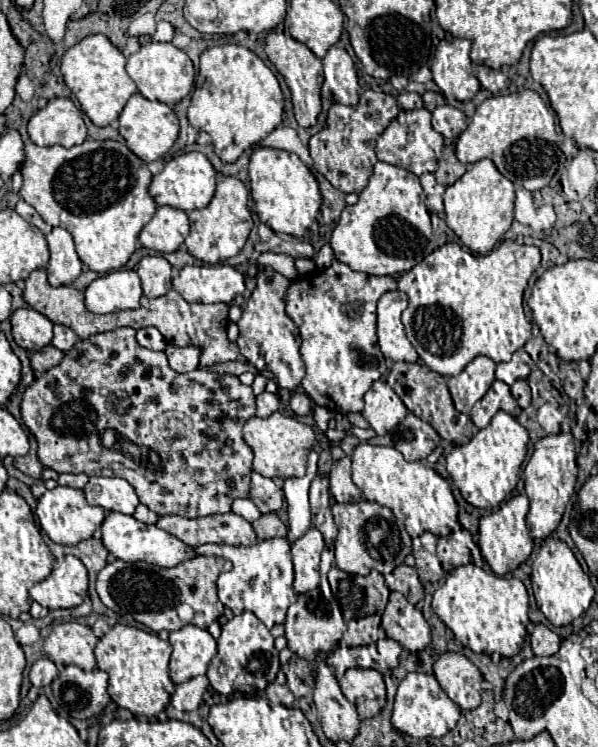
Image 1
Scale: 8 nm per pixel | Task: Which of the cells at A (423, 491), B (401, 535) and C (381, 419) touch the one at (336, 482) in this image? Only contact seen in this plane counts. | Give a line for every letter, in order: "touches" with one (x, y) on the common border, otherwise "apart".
A: touches (355, 483)
B: touches (349, 502)
C: apart

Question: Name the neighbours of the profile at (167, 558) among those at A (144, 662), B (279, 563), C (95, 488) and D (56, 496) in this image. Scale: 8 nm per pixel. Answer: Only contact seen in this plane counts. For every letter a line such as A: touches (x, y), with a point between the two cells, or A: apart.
A: apart
B: touches (196, 551)
C: touches (120, 513)
D: touches (102, 521)

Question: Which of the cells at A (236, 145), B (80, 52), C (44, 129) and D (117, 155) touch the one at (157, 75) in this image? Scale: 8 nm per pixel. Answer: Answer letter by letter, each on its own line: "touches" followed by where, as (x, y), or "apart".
A: touches (194, 82)
B: touches (129, 75)
C: apart
D: apart

